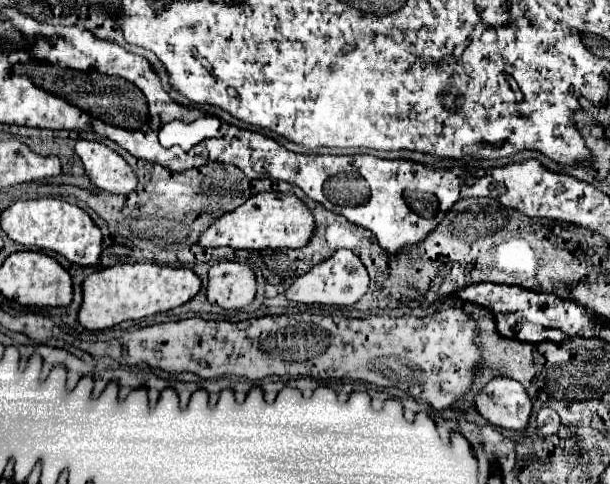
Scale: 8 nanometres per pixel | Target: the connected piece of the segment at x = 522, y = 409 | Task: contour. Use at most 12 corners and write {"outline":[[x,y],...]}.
{"outline":[[492,379],[476,397],[494,427],[524,431],[532,415],[526,389]]}

